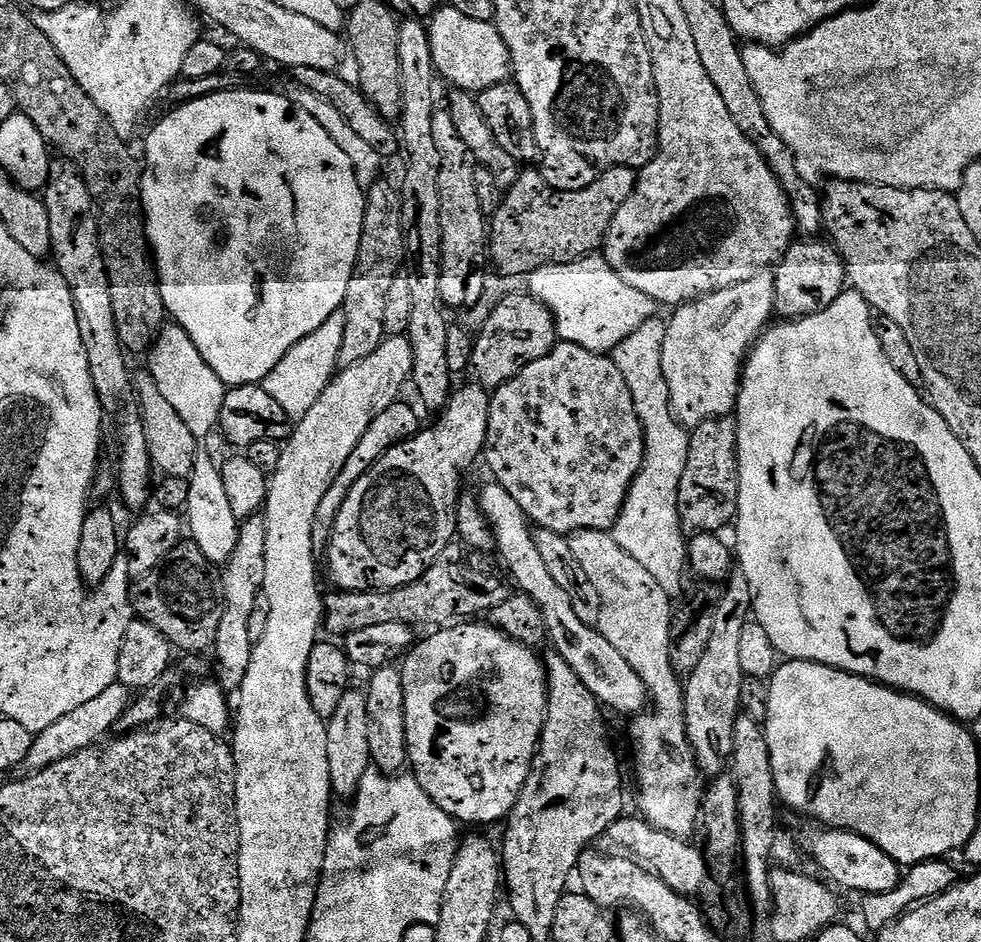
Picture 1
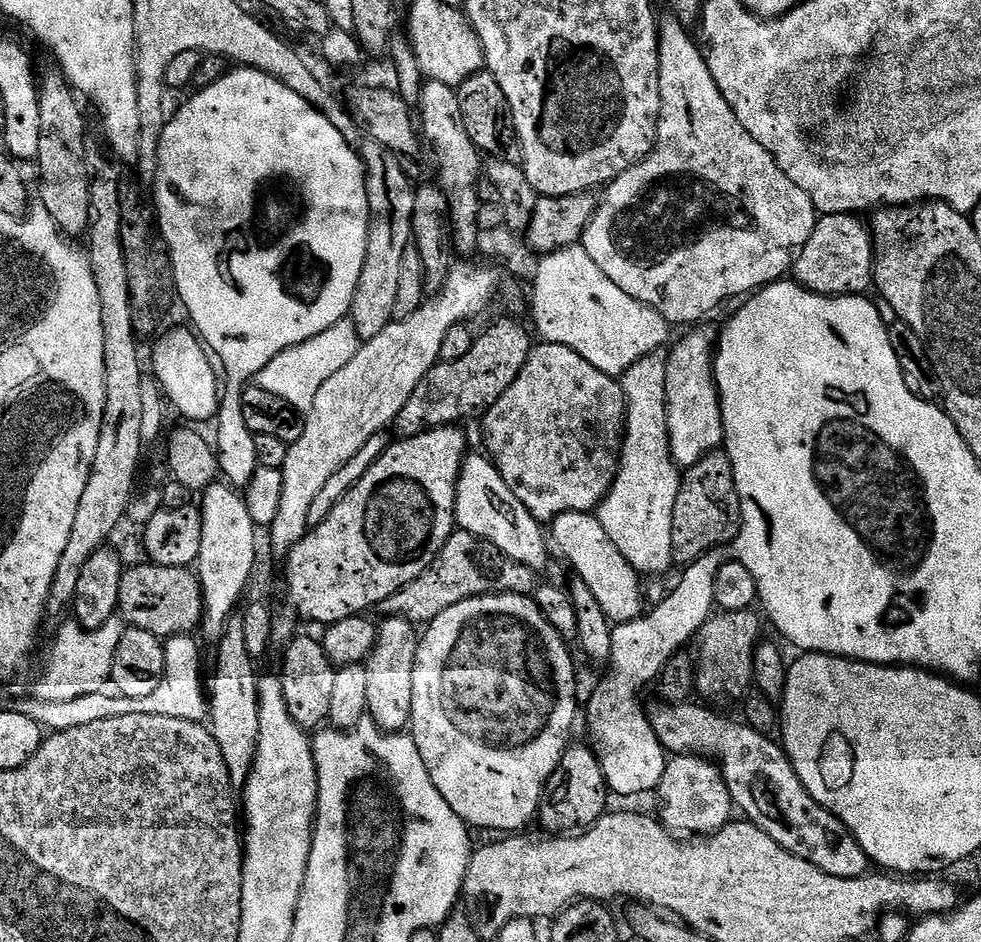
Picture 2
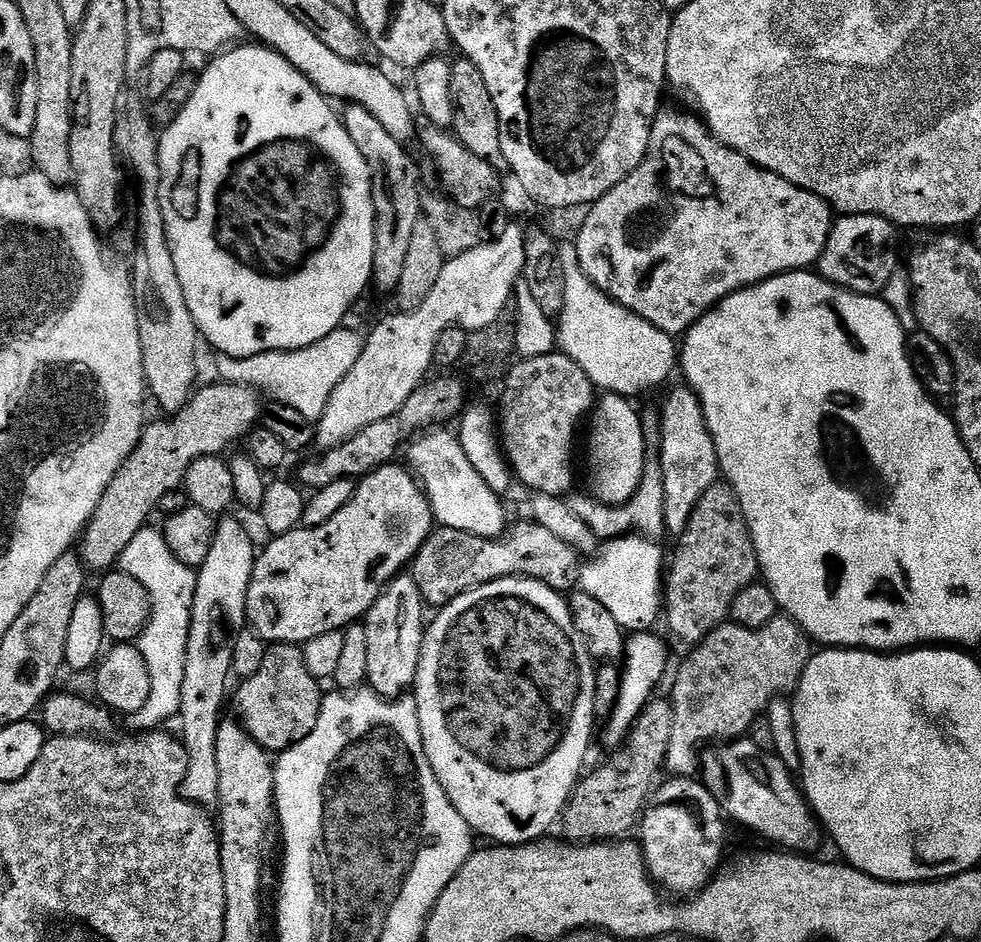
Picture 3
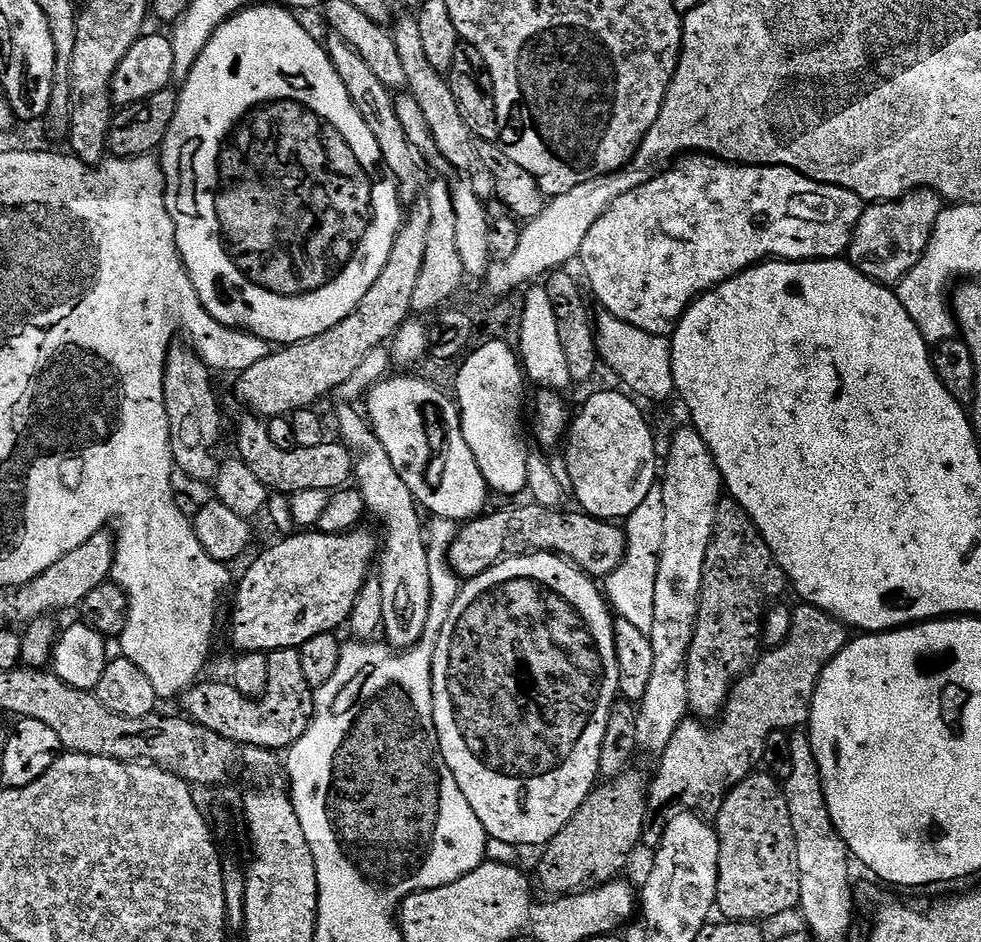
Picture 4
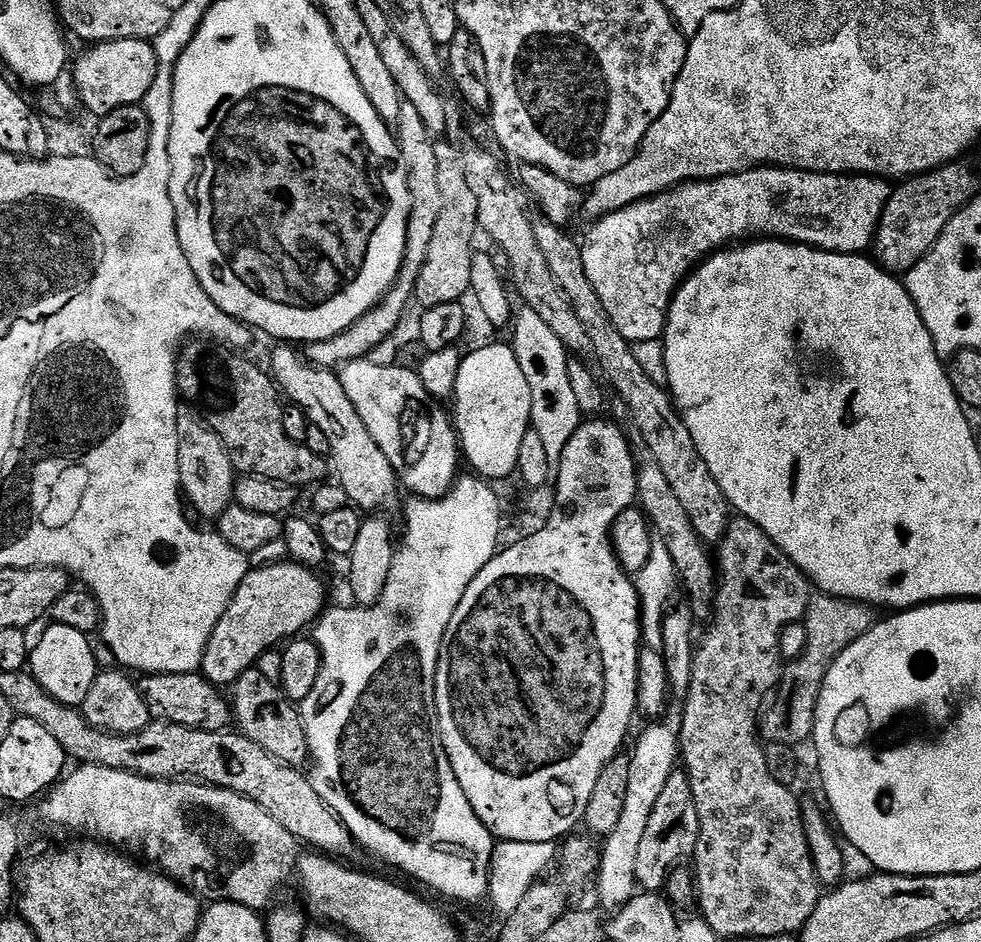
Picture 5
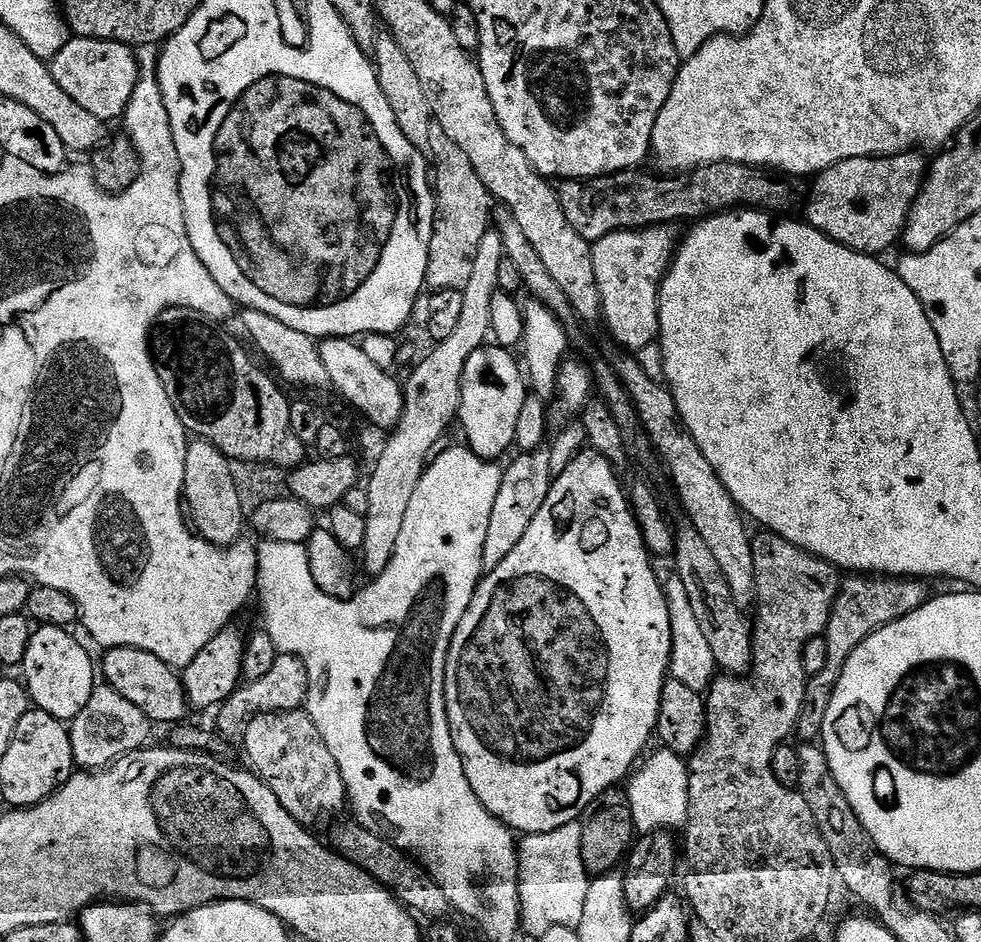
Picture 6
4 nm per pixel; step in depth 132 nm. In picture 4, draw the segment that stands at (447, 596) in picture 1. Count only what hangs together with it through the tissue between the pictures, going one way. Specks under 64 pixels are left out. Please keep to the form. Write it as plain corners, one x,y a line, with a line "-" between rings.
535,502
517,508
500,508
461,523
448,546
448,564
452,571
467,582
478,578
509,556
526,556
529,552
555,552
573,560
593,578
606,578
622,566
626,554
628,533
619,523
599,520
583,510
564,512

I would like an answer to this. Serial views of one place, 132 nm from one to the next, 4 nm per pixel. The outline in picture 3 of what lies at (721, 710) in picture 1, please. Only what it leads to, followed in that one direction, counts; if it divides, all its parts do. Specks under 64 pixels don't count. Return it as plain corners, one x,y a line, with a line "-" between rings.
672,778
669,784
661,783
654,793
654,803
642,817
642,854
651,879
665,884
672,892
681,892
684,895
681,897
684,898
691,897
691,892
704,892
722,868
720,863
724,860
724,847
728,844
728,828
724,825
724,820
726,821
726,812
721,801
719,804
712,797
711,790
706,785
699,784
696,778

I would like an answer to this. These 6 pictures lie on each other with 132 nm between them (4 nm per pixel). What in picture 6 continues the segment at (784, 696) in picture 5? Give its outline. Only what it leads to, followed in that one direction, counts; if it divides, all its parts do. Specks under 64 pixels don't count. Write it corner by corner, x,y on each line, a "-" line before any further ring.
848,574
841,579
840,589
828,619
828,628
823,634
826,642
826,666
818,670
818,674
809,676
806,686
806,696
802,702
802,712
798,714
795,735
801,736
801,741
812,742
817,739
822,730
822,722
826,716
826,706
836,689
838,678
854,650
866,638
870,638
880,628
893,624
896,620
914,614
930,599
930,591
923,579
897,578
879,574

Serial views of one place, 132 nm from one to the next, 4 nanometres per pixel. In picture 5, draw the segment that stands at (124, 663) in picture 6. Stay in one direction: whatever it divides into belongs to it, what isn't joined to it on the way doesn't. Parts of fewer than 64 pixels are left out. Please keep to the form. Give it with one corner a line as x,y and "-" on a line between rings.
199,671
182,674
154,672
139,677
138,687
153,721
177,724
194,730
223,732
233,723
234,713
229,701
220,697
221,689

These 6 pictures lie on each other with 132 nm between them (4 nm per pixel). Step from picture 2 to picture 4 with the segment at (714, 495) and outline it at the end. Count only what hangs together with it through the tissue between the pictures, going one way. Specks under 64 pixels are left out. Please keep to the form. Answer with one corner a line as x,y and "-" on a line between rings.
721,499
706,554
700,609
688,655
686,690
688,707
695,717
712,722
721,715
736,681
760,659
764,617
788,587
782,566
756,529
747,507
739,500

